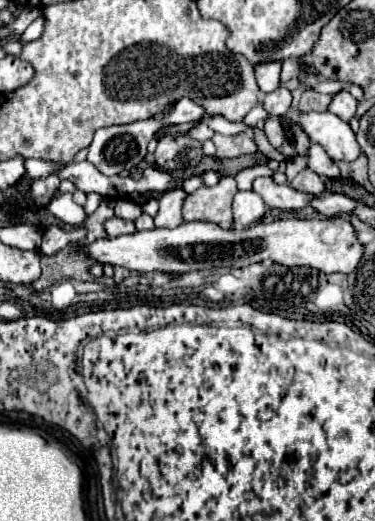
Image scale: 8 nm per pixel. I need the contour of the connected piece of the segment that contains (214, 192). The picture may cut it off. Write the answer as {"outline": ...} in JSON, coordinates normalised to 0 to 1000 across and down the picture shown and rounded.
{"outline":[[[597,338],[576,357],[539,357],[501,372],[485,395],[485,422],[571,426],[592,438],[619,434],[619,380],[629,372],[629,349],[619,338]]]}

